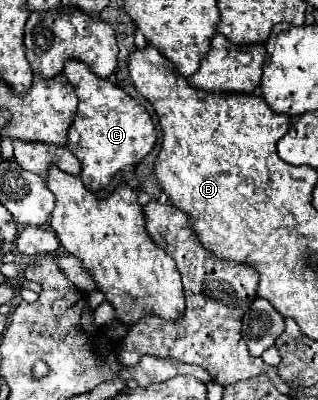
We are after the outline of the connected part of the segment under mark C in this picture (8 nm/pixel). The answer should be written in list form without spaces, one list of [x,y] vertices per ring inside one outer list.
[[[69,60],[63,72],[79,98],[79,110],[67,136],[67,148],[81,162],[83,184],[91,192],[101,192],[111,184],[117,172],[127,166],[137,166],[155,148],[157,132],[149,112],[117,84],[95,76],[79,60]]]

